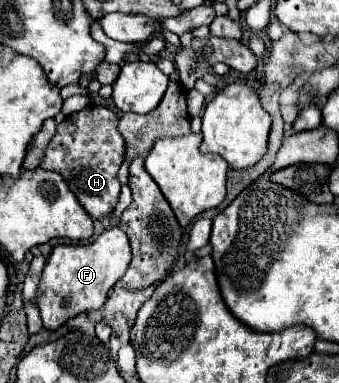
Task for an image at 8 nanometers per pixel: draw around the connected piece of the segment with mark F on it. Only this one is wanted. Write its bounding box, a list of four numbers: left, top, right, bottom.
[37,228,131,330]

